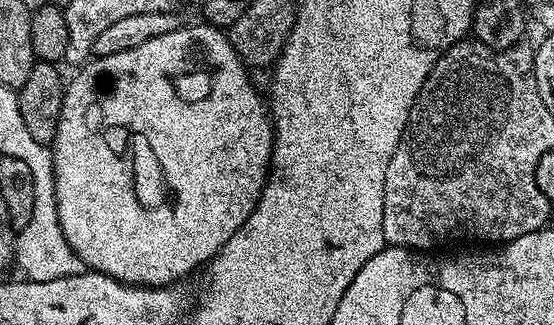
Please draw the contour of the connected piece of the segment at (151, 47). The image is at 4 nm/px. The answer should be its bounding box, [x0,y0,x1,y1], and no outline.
[50,22,272,288]

